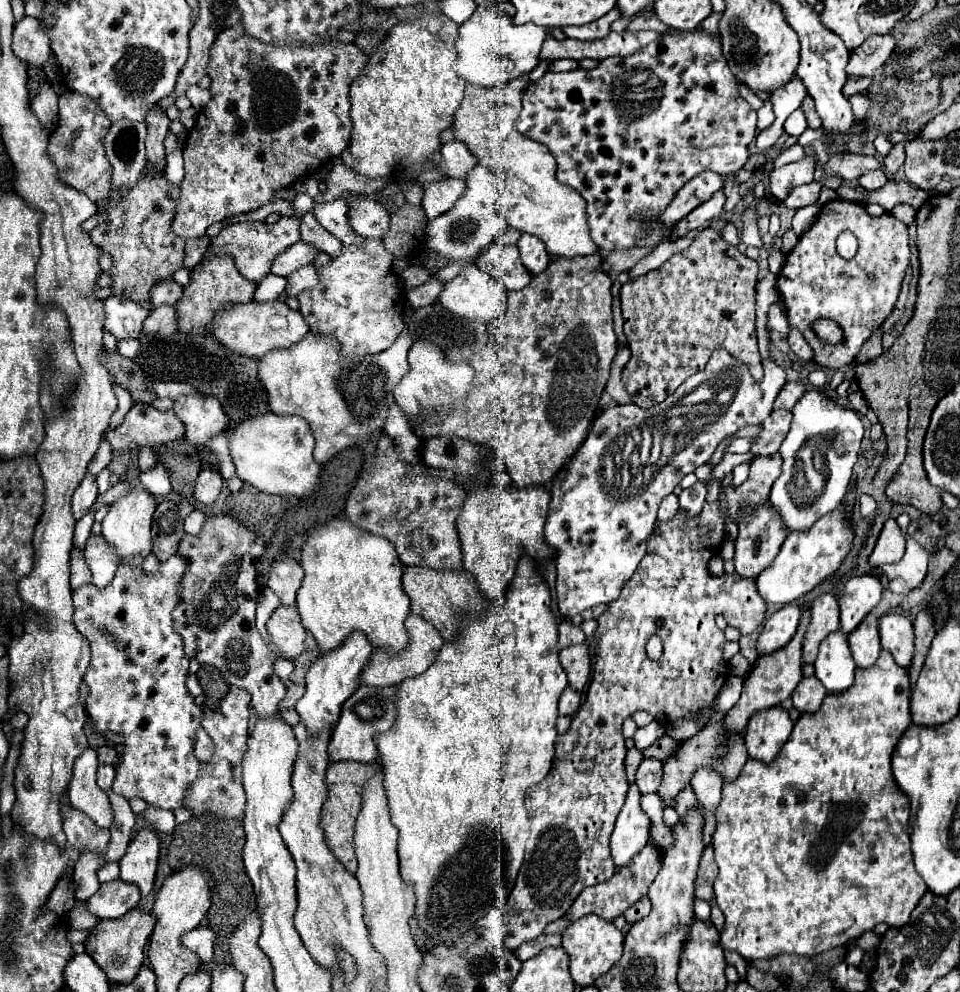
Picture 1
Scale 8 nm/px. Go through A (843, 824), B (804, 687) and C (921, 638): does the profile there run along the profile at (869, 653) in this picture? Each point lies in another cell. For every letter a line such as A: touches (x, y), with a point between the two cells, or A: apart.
A: touches (872, 665)
B: apart
C: apart

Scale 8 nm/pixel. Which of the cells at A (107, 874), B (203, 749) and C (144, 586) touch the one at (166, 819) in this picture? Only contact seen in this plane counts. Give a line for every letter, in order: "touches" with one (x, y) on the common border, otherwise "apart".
A: apart
B: apart
C: touches (159, 808)

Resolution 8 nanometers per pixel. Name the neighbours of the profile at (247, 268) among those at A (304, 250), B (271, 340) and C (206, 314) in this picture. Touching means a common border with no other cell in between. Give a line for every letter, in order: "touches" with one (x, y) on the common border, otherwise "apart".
A: touches (281, 252)
B: apart
C: touches (235, 265)

